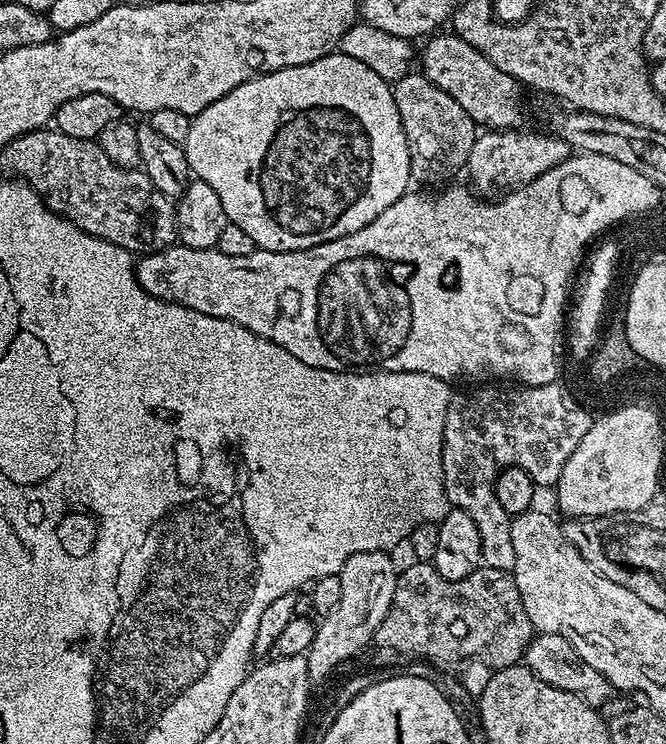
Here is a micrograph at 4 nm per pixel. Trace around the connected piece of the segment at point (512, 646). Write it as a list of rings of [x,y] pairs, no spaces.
[[[412,562],[408,569],[396,577],[394,600],[386,618],[378,626],[374,637],[375,647],[389,648],[416,660],[433,660],[436,664],[456,664],[459,660],[477,660],[488,670],[505,668],[521,663],[528,643],[532,641],[534,629],[522,606],[516,579],[511,572],[480,567],[466,578],[447,580],[438,574],[436,565],[431,562]]]

